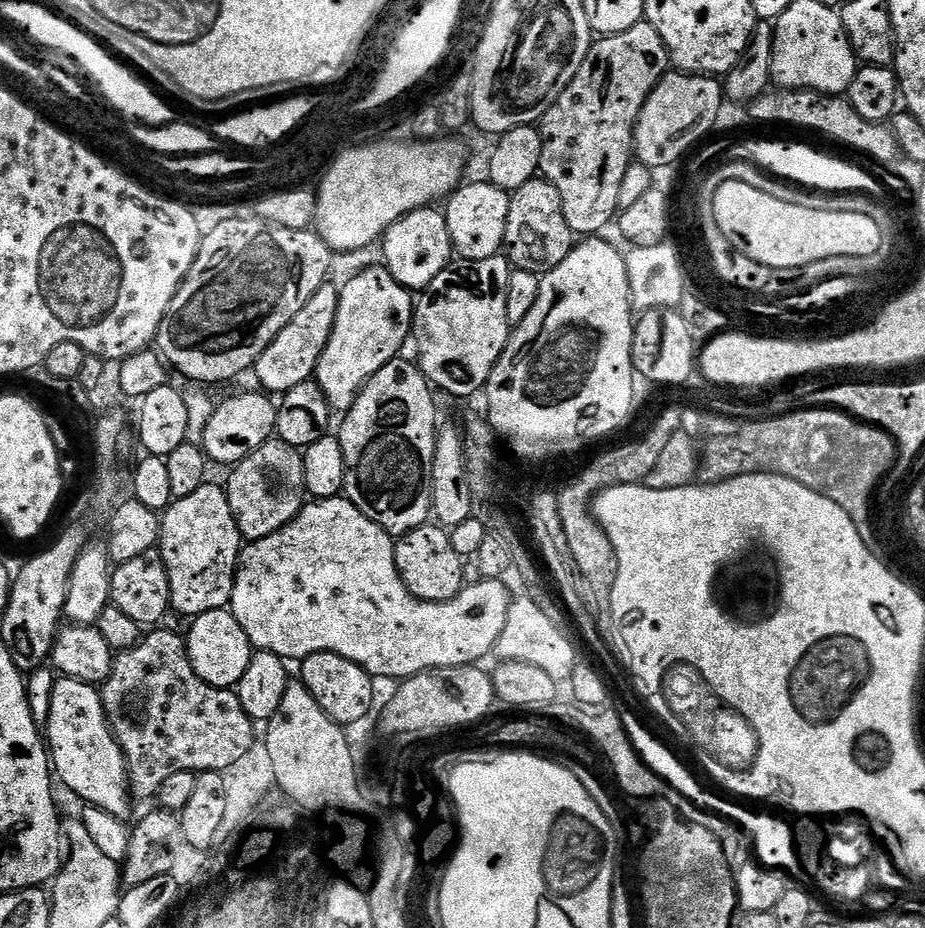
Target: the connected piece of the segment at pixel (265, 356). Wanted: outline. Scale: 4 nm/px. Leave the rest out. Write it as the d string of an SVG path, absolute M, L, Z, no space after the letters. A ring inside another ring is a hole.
M325 282L316 291L314 298L294 314L294 318L270 342L268 349L258 358L254 369L254 375L260 379L259 387L268 394L283 394L294 390L298 382L306 382L316 375L318 358L322 358L322 350L330 342L330 334L334 330L334 318L338 318L338 302L340 301L340 288Z

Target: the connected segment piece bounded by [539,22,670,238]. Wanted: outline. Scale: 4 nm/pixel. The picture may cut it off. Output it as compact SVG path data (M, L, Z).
M647 22L630 26L622 34L614 34L597 39L582 62L582 70L570 82L570 86L550 106L539 125L542 138L542 158L539 175L552 183L554 190L562 194L562 214L577 237L592 238L608 223L617 219L621 211L618 206L618 193L622 191L622 178L634 163L634 137L636 119L640 117L646 98L656 88L663 76L669 71L670 57L668 47L662 42L658 30Z

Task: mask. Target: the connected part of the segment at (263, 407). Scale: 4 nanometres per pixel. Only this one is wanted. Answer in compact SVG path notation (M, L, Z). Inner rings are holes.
M263 391L240 392L229 400L224 400L215 405L213 417L206 424L202 447L208 454L208 459L213 465L228 464L235 466L242 463L254 450L273 439L276 430L276 410L271 395ZM273 400L273 404L272 404Z

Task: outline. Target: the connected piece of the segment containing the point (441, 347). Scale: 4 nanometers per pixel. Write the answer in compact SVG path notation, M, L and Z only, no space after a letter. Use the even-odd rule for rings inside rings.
M504 254L481 260L457 259L424 289L415 305L414 316L418 321L418 336L420 332L418 367L429 385L437 389L440 387L450 395L461 398L470 397L475 391L486 388L490 374L508 344L510 325L506 318L506 294L510 290L512 271L514 269Z

